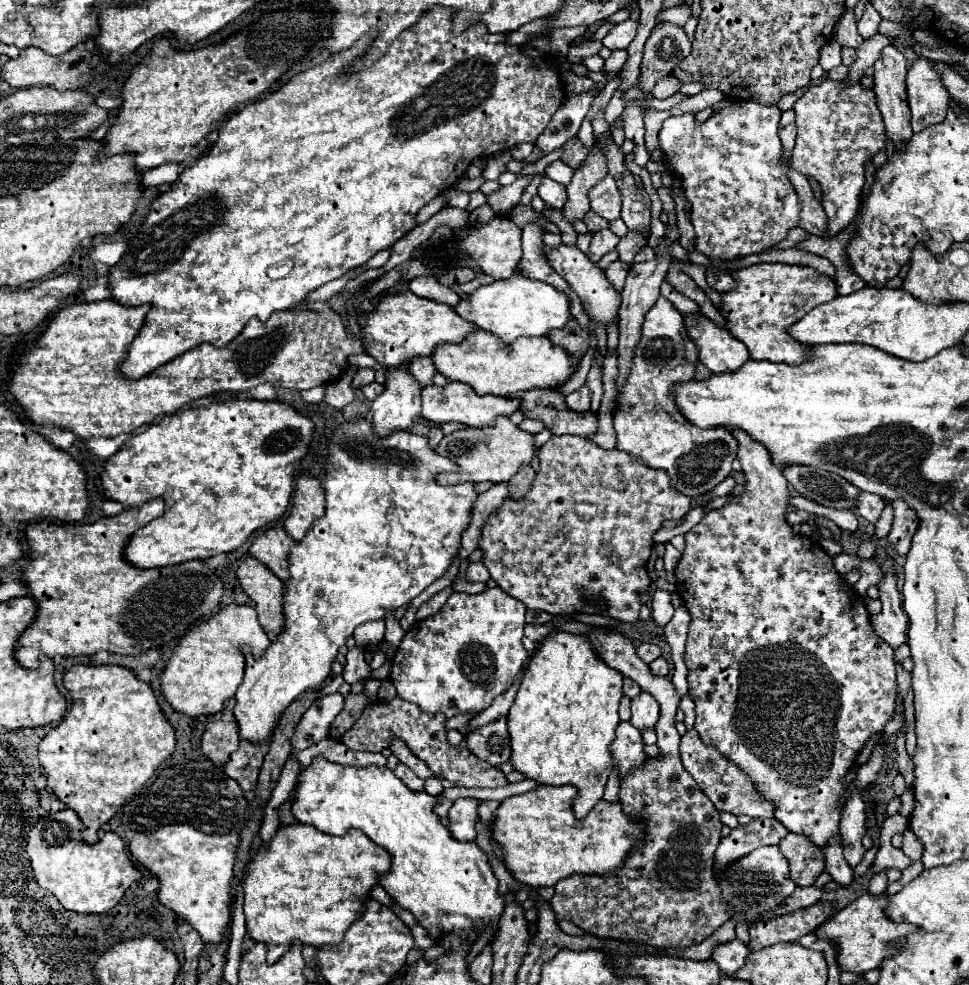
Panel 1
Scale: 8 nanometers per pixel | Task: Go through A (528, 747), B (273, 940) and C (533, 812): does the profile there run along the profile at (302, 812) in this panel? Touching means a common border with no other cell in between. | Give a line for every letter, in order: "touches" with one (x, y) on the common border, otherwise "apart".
A: touches (532, 779)
B: touches (360, 831)
C: touches (519, 794)

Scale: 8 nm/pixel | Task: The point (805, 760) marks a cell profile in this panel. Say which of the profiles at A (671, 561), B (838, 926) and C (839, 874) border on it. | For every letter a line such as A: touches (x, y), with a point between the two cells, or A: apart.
A: touches (678, 561)
B: apart
C: touches (828, 840)

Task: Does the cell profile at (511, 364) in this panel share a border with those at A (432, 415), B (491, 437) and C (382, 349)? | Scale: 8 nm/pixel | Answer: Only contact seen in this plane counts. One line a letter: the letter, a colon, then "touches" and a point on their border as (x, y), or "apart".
A: touches (475, 390)
B: apart
C: touches (450, 342)

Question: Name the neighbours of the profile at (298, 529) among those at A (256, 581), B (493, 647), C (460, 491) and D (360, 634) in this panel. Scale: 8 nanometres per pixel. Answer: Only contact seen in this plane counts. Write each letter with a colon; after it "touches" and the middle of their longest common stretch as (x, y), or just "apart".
A: apart
B: apart
C: touches (320, 516)
D: apart

